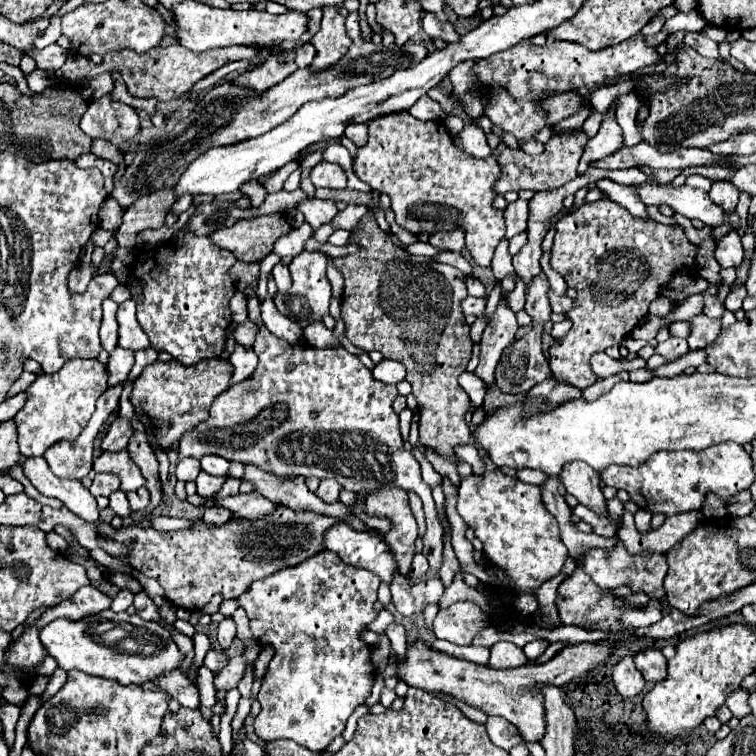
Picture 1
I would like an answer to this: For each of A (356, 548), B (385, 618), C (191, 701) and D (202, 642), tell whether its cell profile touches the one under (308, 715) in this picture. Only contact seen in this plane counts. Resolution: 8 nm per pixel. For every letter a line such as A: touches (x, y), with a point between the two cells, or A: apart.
A: touches (354, 565)
B: touches (371, 620)
C: apart
D: apart

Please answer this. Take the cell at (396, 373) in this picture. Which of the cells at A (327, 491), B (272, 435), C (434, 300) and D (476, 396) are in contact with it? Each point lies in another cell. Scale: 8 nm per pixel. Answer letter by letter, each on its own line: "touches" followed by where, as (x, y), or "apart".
A: apart
B: touches (380, 380)
C: touches (400, 362)
D: apart

